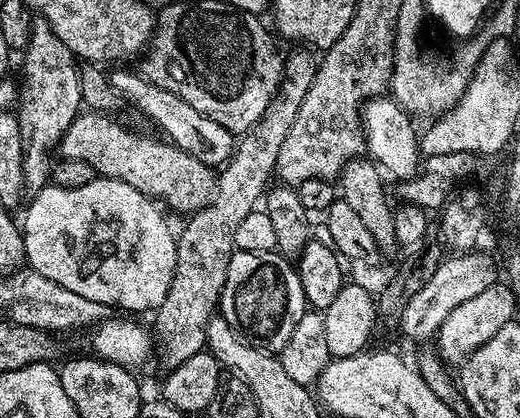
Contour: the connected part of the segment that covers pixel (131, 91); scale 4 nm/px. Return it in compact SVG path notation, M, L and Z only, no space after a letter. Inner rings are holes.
M133 74L125 80L125 92L133 99L133 104L141 112L146 112L163 131L168 139L178 148L187 151L200 163L208 166L228 165L233 159L235 151L234 133L228 131L219 122L212 120L210 116L203 116L199 110L195 110L181 97L159 85L150 84L140 74ZM234 140L234 144L233 144Z

